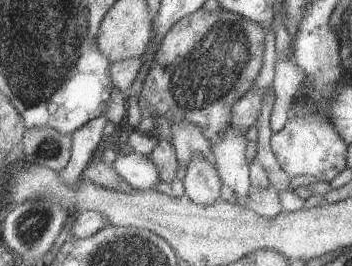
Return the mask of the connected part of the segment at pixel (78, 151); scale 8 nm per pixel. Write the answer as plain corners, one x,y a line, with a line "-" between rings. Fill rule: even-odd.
106,114
101,115
96,119
92,119
78,131
74,131
71,135
72,141
74,141
72,157
68,167
59,171
60,175
62,175
62,181
70,183
70,187
80,185
80,181
83,179
82,173
90,164
90,159
94,157
100,141
108,140
104,135
104,129
106,129
108,121

